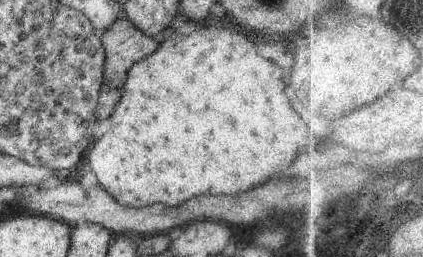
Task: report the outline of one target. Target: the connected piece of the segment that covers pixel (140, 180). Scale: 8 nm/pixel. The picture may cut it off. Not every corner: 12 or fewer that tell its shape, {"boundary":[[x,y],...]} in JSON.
{"boundary":[[196,23],[89,164],[120,205],[239,196],[311,140],[277,58]]}

